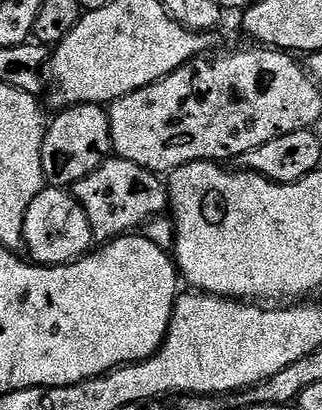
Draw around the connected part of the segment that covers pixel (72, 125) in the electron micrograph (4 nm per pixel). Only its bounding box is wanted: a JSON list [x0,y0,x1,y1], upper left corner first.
[41,105,112,187]

